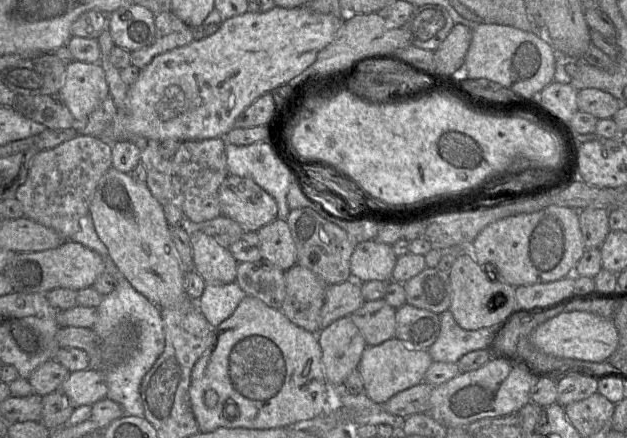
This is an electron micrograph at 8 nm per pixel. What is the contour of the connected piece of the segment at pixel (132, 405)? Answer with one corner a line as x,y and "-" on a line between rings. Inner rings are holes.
90,213
80,219
79,229
71,237
71,241
80,243
99,254
105,262
105,272
108,272
117,280
116,288
105,295
101,304
96,308
98,318
92,330
99,339
107,338
123,323
130,323
137,332
137,347
126,360
117,365
106,364
108,368
98,370
104,374
104,380
108,388
106,398
118,403
122,407
124,415
144,417
144,407
140,395
141,382
165,349
161,309
134,289
119,271
111,259
107,247
98,237

